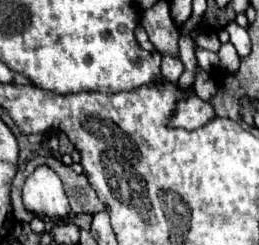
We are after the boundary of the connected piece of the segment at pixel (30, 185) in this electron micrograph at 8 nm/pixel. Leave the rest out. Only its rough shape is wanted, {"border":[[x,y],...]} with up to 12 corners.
{"border":[[48,166],[26,180],[24,206],[36,216],[66,218],[62,180]]}

